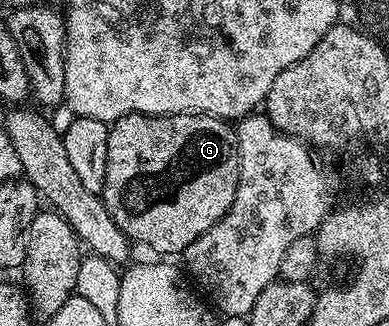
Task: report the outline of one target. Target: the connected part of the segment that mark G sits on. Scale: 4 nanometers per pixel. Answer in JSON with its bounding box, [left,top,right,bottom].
[104,114,239,255]

